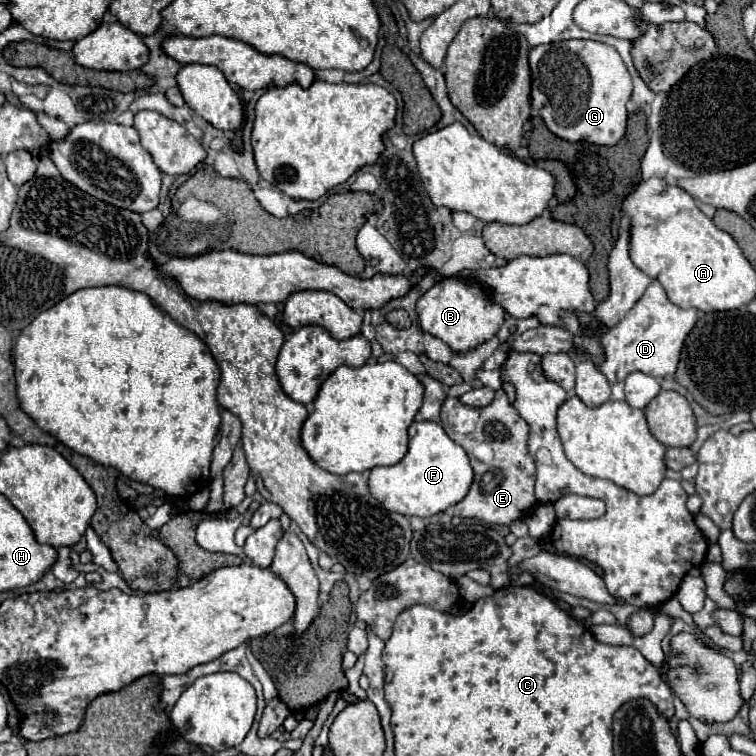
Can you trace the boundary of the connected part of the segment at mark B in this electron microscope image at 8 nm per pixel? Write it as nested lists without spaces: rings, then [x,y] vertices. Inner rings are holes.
[[[448,277],[430,287],[416,303],[418,323],[424,333],[442,339],[454,353],[466,353],[490,341],[504,323],[504,309],[494,305],[490,295],[478,283],[466,283],[458,277]]]

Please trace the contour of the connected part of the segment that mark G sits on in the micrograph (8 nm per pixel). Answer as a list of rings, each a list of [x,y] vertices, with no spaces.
[[[556,41],[548,45],[536,45],[530,49],[530,73],[532,93],[530,105],[544,119],[546,127],[560,139],[566,141],[588,141],[594,145],[616,145],[626,131],[626,101],[632,93],[632,79],[626,71],[620,55],[614,47],[598,41]]]

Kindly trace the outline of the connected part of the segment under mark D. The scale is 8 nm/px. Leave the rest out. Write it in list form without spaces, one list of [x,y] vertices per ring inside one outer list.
[[[652,281],[646,293],[638,299],[638,303],[626,313],[626,317],[612,329],[606,329],[600,335],[604,347],[604,361],[598,363],[602,373],[608,377],[610,383],[616,379],[624,379],[632,371],[642,371],[652,377],[666,377],[672,375],[678,357],[684,345],[686,335],[698,321],[696,309],[682,309],[674,305],[668,297],[664,287],[658,281]]]

